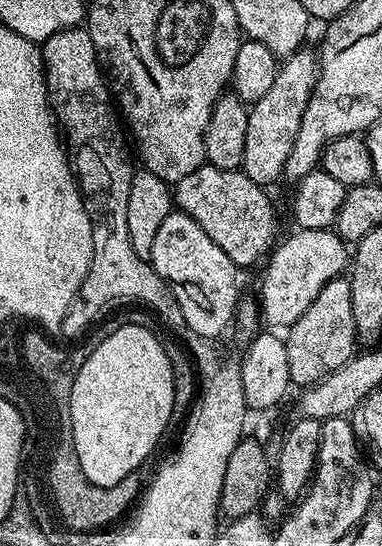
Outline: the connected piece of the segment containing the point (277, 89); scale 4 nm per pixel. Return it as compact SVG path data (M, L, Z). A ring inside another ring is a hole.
M300 48L290 54L287 59L275 71L273 88L261 96L247 111L249 128L245 128L245 156L241 167L243 174L253 180L253 184L264 188L270 187L270 182L284 177L283 169L289 160L289 152L293 152L293 142L297 140L297 132L301 128L301 116L305 116L305 110L311 100L311 93L315 87L315 81L319 75L319 56L314 49Z

